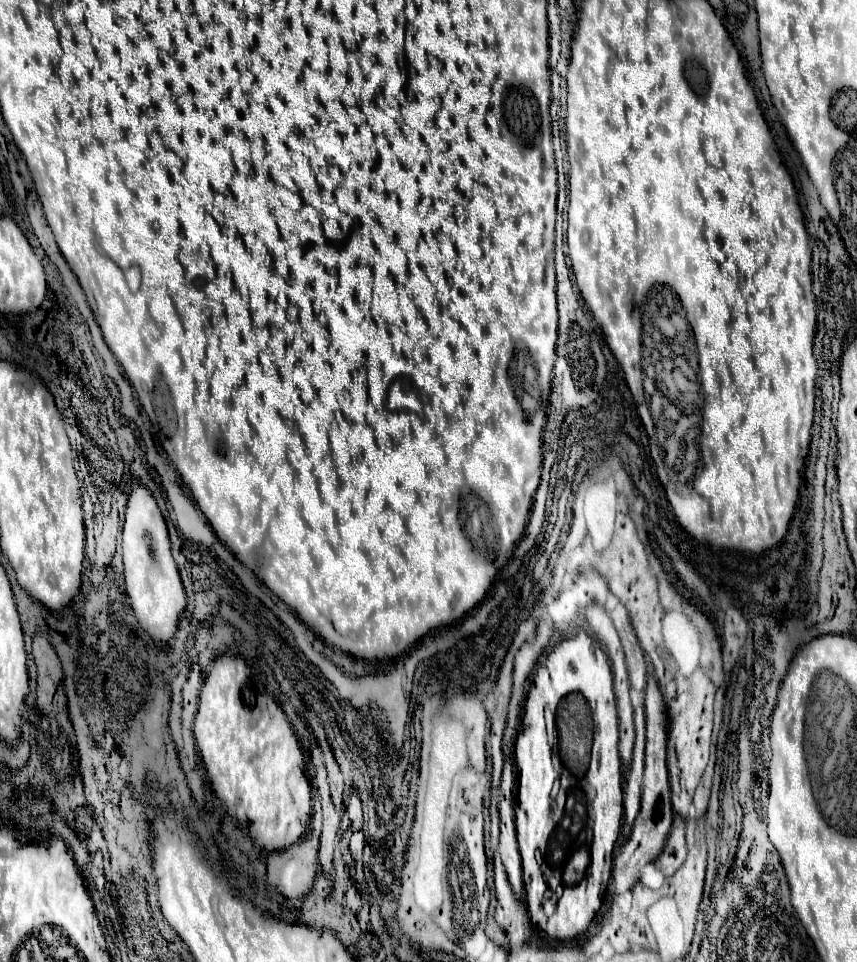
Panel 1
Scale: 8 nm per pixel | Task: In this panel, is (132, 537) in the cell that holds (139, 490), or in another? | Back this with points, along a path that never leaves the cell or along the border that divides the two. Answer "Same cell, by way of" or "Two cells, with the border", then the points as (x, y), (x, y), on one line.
Same cell, by way of (137, 514)

